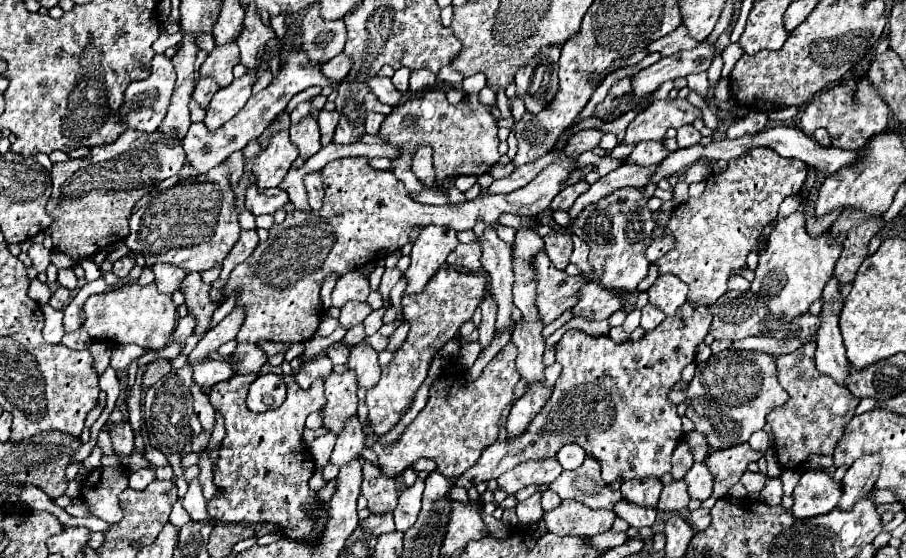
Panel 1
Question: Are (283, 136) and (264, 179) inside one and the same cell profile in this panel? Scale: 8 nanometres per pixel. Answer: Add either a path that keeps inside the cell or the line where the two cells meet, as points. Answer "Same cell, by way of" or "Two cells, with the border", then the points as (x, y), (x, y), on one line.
Same cell, by way of (277, 157), (261, 170)

